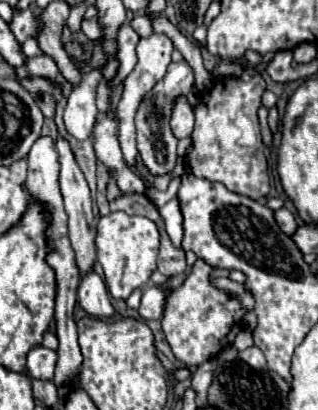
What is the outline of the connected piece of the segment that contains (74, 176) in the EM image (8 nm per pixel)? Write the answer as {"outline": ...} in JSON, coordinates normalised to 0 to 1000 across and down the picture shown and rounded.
{"outline":[[[179,339],[179,373],[186,373],[186,393],[192,393],[192,427],[186,427],[186,446],[192,446],[192,476],[204,490],[204,515],[217,524],[217,583],[223,583],[223,602],[236,612],[236,637],[248,651],[255,676],[274,671],[274,661],[292,661],[299,646],[299,524],[292,524],[292,490],[280,476],[280,456],[274,441],[255,422],[255,412],[242,407],[230,373],[217,363],[217,349],[204,339]]]}

